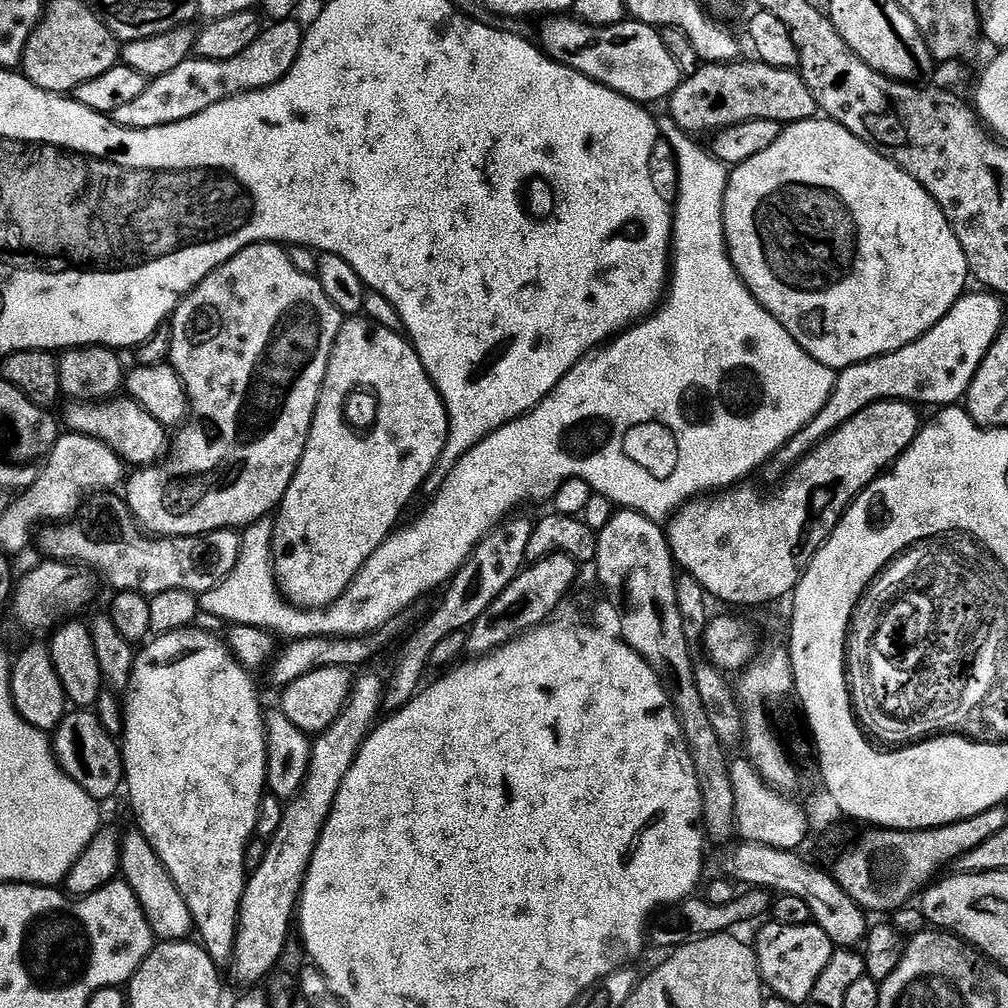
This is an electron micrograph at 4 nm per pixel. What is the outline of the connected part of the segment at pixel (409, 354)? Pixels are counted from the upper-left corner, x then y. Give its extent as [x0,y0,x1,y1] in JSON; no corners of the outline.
[272,318,448,610]

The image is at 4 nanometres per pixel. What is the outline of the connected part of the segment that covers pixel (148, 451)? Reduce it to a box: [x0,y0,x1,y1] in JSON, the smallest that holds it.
[62,398,170,466]

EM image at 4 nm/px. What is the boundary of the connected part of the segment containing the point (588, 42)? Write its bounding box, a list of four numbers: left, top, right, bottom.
[539,18,680,106]

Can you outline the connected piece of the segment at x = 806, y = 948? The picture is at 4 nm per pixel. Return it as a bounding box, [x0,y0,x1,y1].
[754,923,834,1006]

